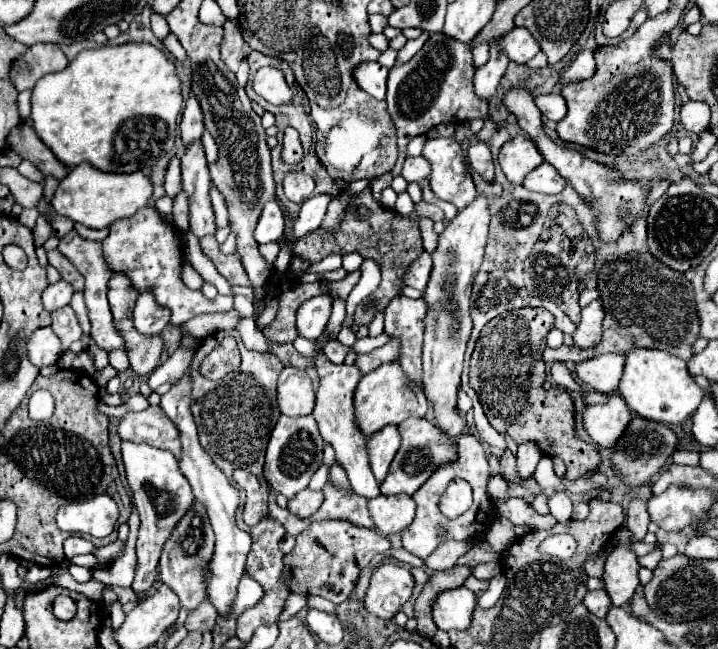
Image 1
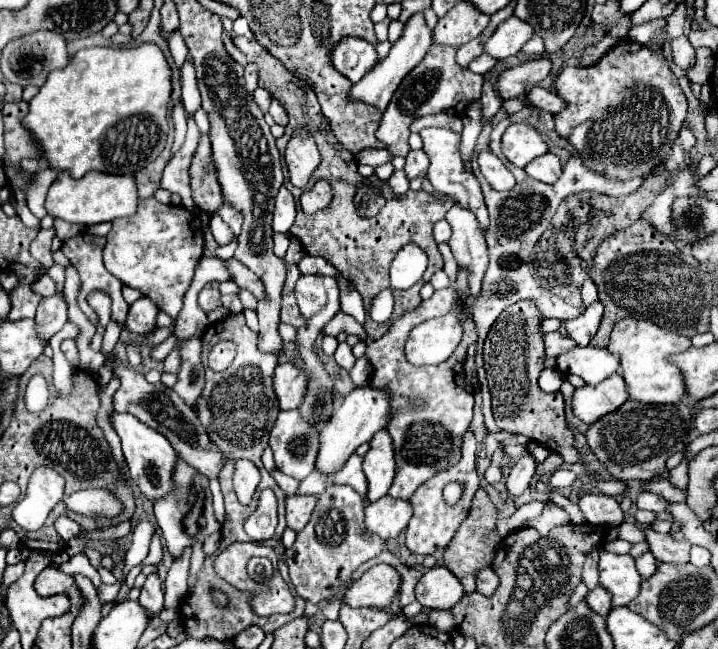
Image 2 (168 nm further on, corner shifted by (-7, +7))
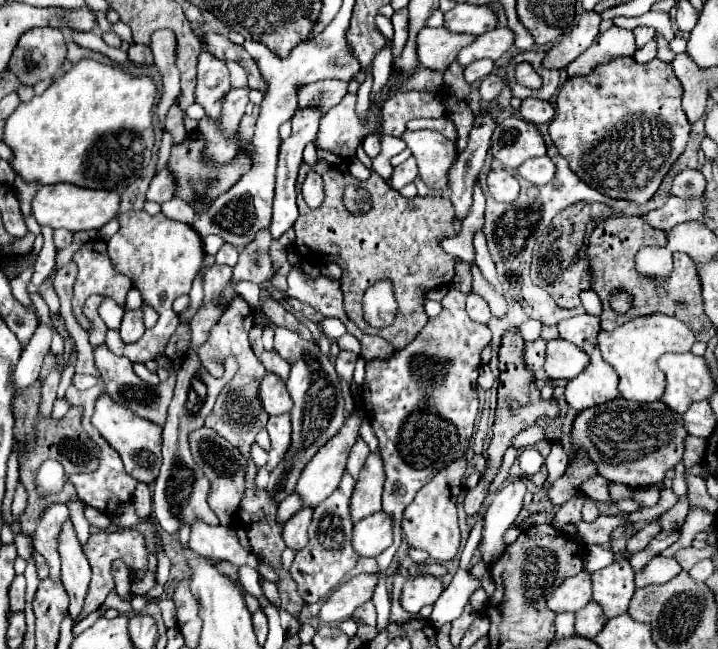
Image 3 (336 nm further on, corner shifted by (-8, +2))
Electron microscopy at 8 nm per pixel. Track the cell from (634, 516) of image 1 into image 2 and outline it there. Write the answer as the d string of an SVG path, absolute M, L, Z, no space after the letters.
M653 527L643 529L645 539L649 543L651 553L659 561L669 561L669 563L687 563L689 561L689 541L675 541L671 535L661 535Z

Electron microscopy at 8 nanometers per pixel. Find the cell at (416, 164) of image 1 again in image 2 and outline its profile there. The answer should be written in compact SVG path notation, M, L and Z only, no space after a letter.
M409 151L407 155L407 161L405 161L405 173L409 179L415 179L415 177L423 177L427 173L427 153L423 151Z

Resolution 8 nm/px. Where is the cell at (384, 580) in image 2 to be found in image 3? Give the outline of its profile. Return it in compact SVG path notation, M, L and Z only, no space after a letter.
M358 574L350 578L348 582L340 584L322 602L318 618L326 624L334 624L334 622L352 618L354 610L372 598L376 582L378 582L376 574Z

